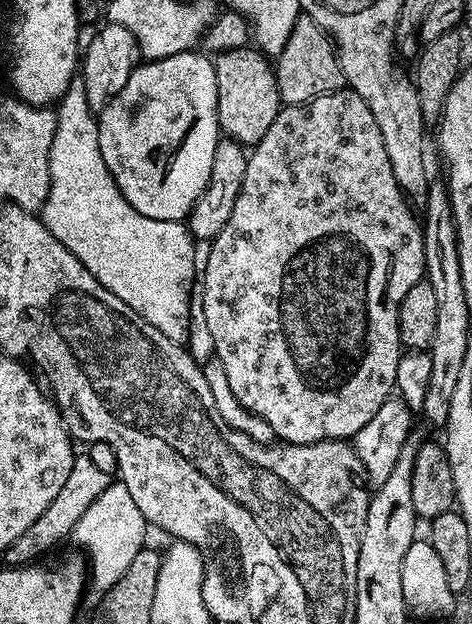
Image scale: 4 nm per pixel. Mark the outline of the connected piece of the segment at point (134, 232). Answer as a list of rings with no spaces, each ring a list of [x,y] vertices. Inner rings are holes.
[[[74,79],[69,82],[69,89],[62,95],[55,112],[55,139],[51,139],[49,148],[49,194],[39,210],[41,220],[51,235],[55,235],[55,239],[59,239],[59,243],[63,243],[63,247],[67,247],[67,251],[71,251],[71,255],[75,255],[75,259],[79,259],[79,263],[83,263],[83,267],[95,275],[100,285],[119,295],[119,299],[123,299],[143,320],[159,328],[173,342],[188,342],[190,299],[195,289],[193,272],[199,269],[198,246],[188,224],[185,221],[147,219],[147,215],[139,215],[139,211],[127,203],[111,171],[107,171],[107,163],[103,163],[103,155],[99,151],[97,117],[87,103],[84,81]]]

